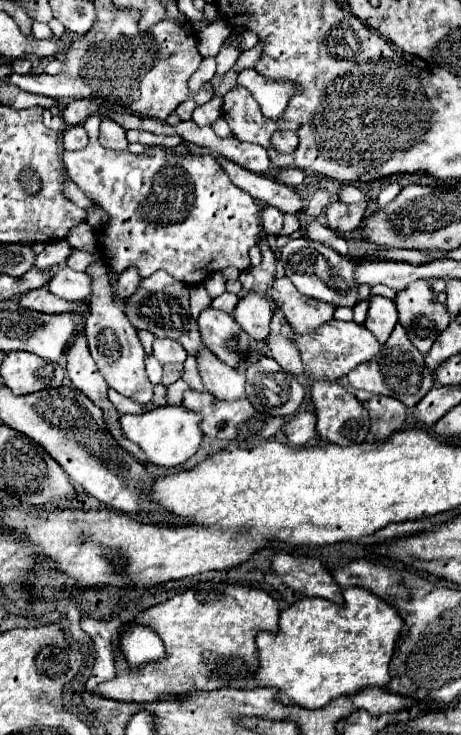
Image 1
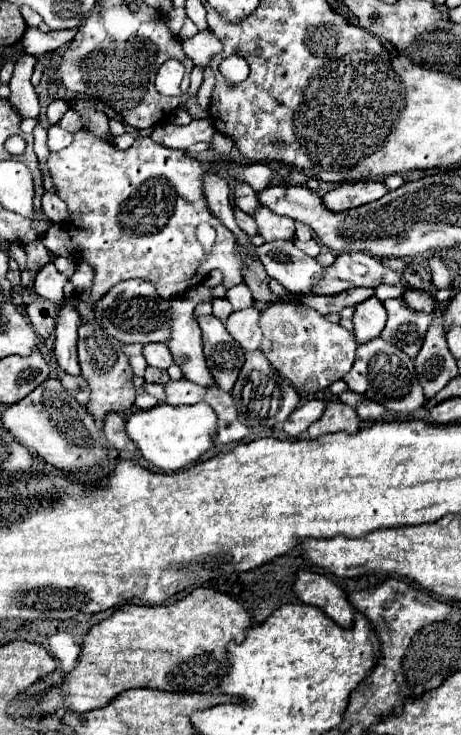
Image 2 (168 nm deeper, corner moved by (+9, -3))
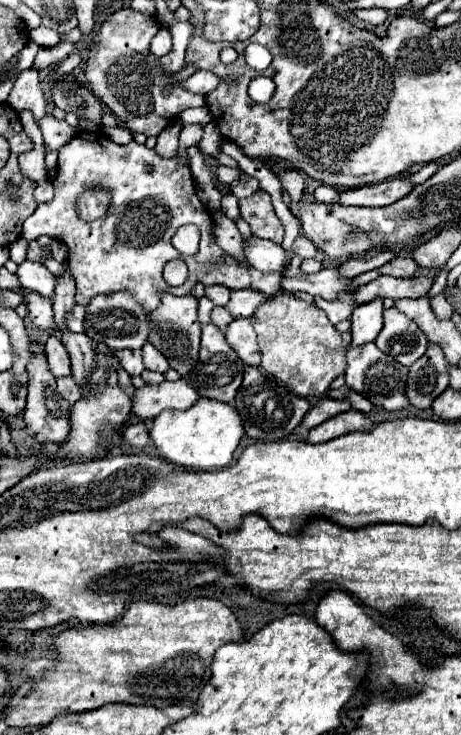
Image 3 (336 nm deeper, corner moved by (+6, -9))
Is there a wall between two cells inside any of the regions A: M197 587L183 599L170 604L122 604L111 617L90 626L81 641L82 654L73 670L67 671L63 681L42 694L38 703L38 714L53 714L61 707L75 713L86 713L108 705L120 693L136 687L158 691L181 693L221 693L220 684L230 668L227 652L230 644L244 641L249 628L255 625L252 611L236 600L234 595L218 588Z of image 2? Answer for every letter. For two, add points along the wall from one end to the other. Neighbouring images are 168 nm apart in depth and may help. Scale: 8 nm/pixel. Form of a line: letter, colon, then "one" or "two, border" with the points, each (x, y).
A: one

